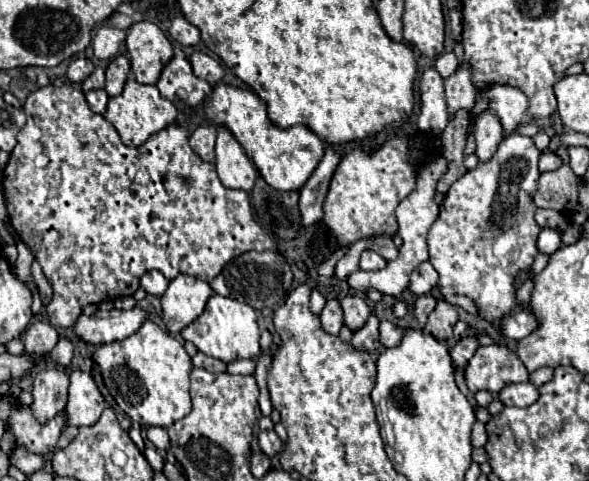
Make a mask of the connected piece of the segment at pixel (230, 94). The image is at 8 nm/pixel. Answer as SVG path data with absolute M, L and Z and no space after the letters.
M219 83L213 89L211 97L205 99L203 113L205 119L211 121L215 127L225 127L233 133L233 137L245 149L247 157L259 169L261 177L277 191L301 189L323 157L325 143L309 127L305 125L293 125L287 129L277 127L267 115L267 105L251 89Z

